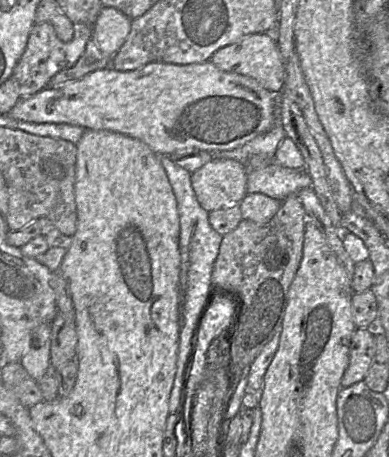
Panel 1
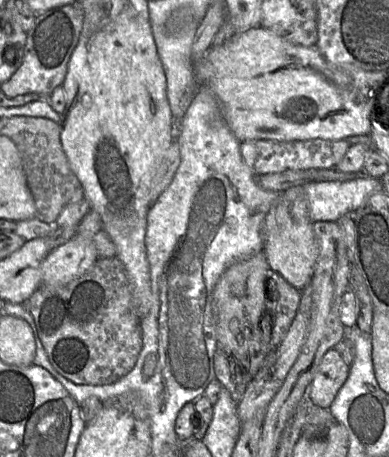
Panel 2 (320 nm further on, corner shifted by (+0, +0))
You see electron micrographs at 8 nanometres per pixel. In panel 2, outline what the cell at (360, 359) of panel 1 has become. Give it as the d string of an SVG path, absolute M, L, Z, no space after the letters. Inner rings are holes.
M336 348L323 356L314 379L310 384L309 397L313 404L330 408L337 393L346 382L350 366L344 361Z

